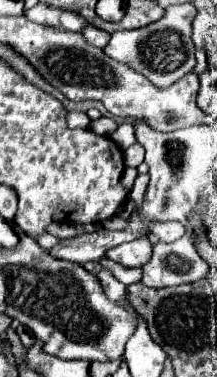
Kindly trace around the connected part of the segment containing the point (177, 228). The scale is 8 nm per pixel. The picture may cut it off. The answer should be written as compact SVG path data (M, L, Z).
M154 219L148 223L148 229L150 229L150 233L156 233L162 243L172 243L186 233L184 225L178 221L156 221Z

